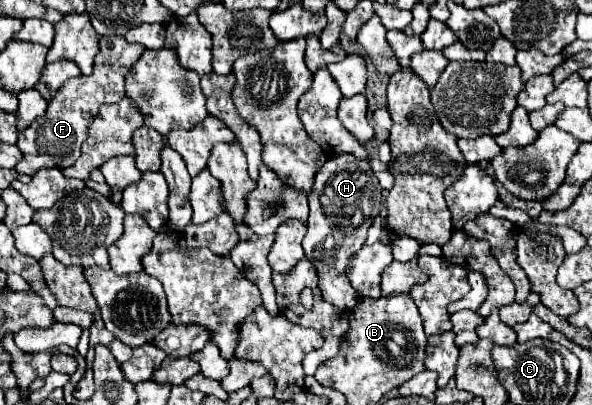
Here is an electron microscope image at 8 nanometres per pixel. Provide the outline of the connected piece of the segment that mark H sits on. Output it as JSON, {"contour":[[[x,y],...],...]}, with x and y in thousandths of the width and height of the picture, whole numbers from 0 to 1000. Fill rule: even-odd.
{"contour":[[[578,380],[561,385],[537,420],[530,440],[527,474],[520,479],[524,533],[520,533],[520,573],[514,583],[514,622],[517,637],[530,647],[541,681],[541,716],[551,746],[568,760],[595,765],[605,746],[605,726],[581,686],[581,667],[601,617],[608,617],[618,598],[618,573],[642,528],[645,509],[645,464],[618,395],[605,395],[601,385]]]}

